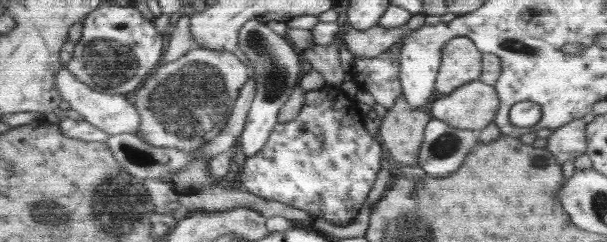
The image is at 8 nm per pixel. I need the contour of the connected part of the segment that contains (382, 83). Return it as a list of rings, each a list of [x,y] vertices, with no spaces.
[[[392,51],[378,57],[356,57],[355,65],[348,71],[360,90],[366,90],[376,103],[390,109],[402,94],[400,58]]]

